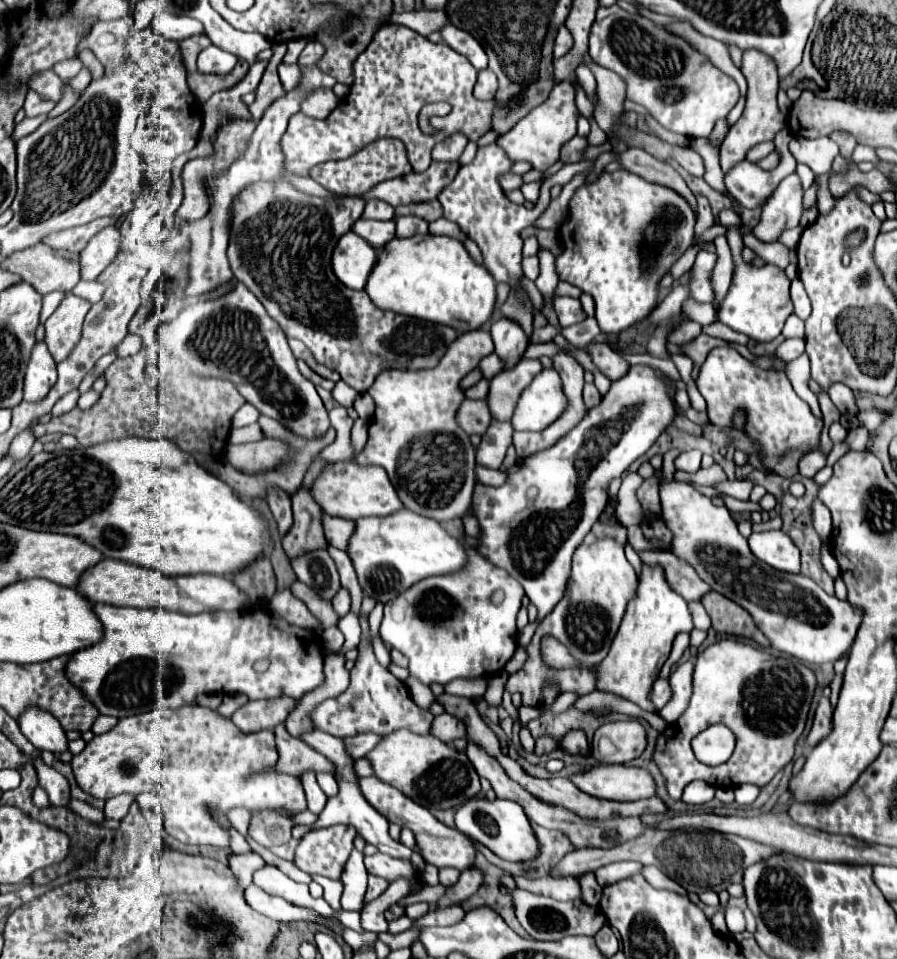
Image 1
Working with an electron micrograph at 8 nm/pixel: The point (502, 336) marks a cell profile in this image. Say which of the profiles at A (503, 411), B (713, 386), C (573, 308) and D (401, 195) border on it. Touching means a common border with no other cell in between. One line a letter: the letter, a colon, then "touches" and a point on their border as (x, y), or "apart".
A: touches (514, 366)
B: apart
C: apart
D: apart

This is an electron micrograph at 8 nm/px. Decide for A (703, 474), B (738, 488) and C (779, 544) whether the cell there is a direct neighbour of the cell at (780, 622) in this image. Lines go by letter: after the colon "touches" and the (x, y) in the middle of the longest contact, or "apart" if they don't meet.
A: touches (683, 481)
B: touches (726, 506)
C: touches (766, 562)

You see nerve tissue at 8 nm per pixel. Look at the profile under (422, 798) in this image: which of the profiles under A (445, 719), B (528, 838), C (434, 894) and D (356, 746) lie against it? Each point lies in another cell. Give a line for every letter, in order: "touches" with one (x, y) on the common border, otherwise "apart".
A: touches (440, 739)
B: touches (467, 800)
C: apart
D: touches (374, 747)

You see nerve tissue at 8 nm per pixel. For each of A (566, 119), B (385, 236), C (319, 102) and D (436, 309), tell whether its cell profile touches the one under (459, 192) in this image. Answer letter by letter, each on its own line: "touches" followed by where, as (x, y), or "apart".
A: touches (504, 152)
B: apart
C: apart
D: touches (489, 273)

